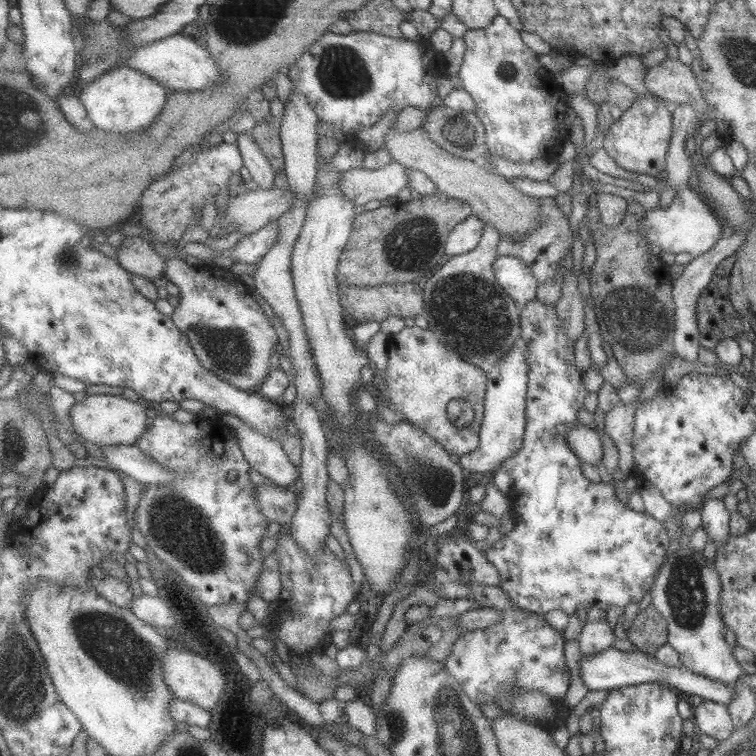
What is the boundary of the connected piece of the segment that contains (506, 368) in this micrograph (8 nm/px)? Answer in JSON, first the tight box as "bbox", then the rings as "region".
{"bbox":[460,340,530,474],"region":[[[520,340],[502,362],[489,372],[486,390],[486,418],[480,432],[480,448],[472,454],[460,457],[464,468],[482,474],[505,469],[510,459],[518,456],[525,447],[529,426],[530,363],[528,345]]]}

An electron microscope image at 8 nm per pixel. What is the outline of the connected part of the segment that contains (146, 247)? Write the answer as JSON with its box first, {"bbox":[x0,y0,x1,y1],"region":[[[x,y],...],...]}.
{"bbox":[118,236,168,280],"region":[[[134,236],[126,238],[118,249],[118,259],[131,273],[154,280],[166,276],[168,260],[160,256],[155,246],[144,238]]]}

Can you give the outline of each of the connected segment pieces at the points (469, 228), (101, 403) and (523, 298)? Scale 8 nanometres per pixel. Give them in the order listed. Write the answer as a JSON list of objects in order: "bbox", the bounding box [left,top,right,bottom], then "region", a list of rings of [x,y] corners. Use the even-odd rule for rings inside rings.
[{"bbox":[448,215,487,257],"region":[[[476,215],[459,224],[449,238],[448,257],[460,256],[476,250],[482,242],[486,225],[487,223]]]},{"bbox":[72,394,148,447],"region":[[[94,394],[87,396],[83,402],[78,402],[72,410],[74,417],[74,427],[80,435],[86,439],[100,445],[108,447],[112,445],[136,445],[145,435],[148,429],[148,403],[144,406],[145,400],[140,399],[133,402],[124,395]]]},{"bbox":[494,256,538,306],"region":[[[500,256],[494,263],[500,285],[522,306],[538,298],[538,276],[530,264],[518,256]]]}]

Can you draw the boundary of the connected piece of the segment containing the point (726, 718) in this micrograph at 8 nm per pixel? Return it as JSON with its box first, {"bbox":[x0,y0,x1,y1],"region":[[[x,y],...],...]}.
{"bbox":[692,699,735,741],"region":[[[710,699],[698,700],[693,702],[692,712],[702,734],[721,741],[734,732],[735,726],[725,704]]]}

